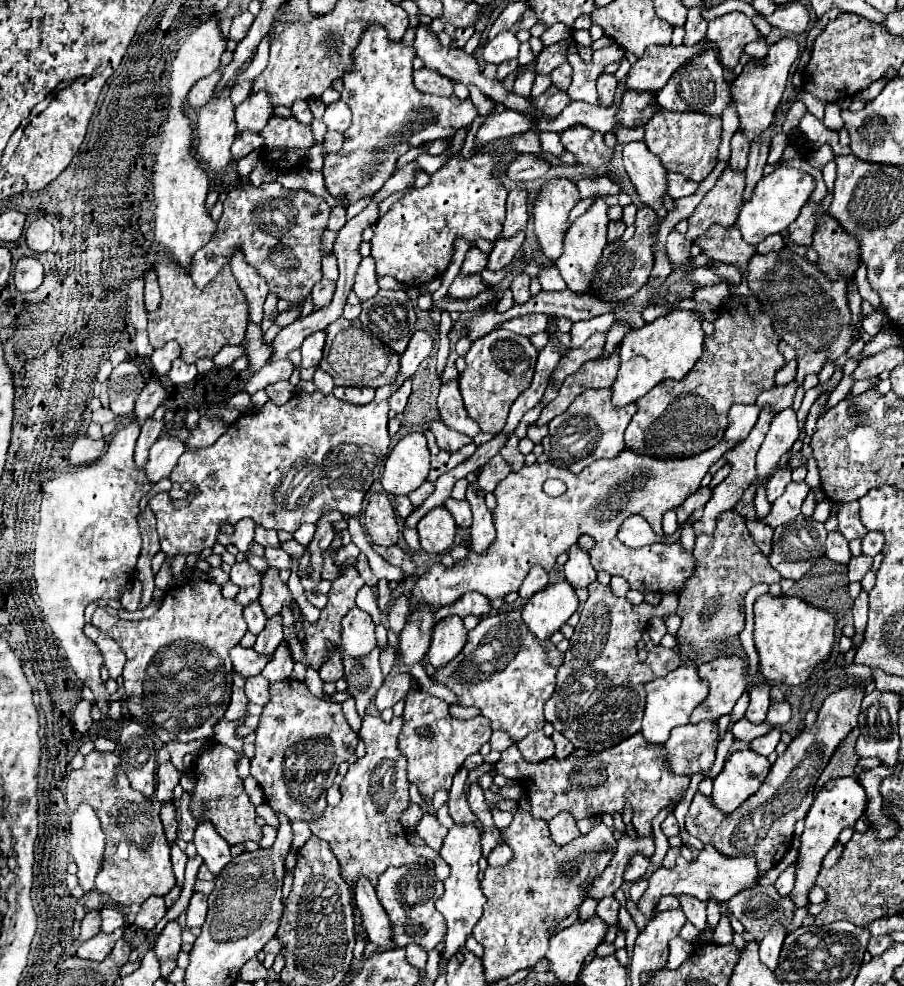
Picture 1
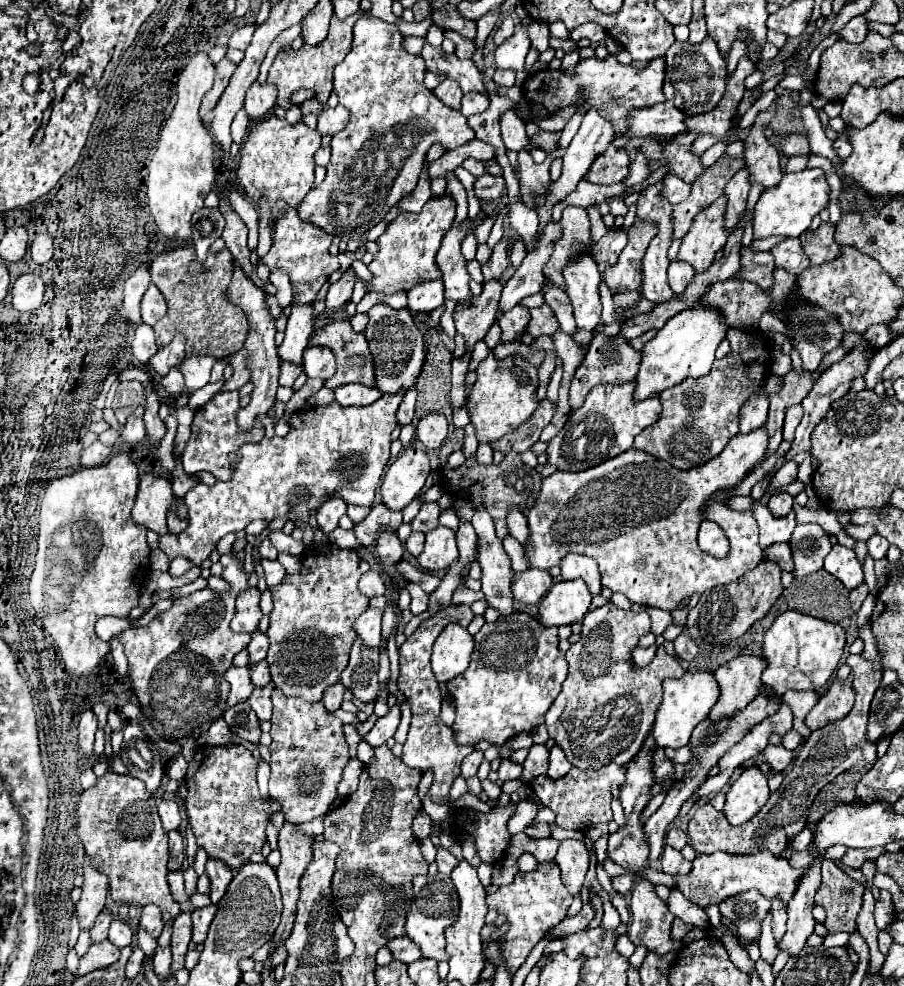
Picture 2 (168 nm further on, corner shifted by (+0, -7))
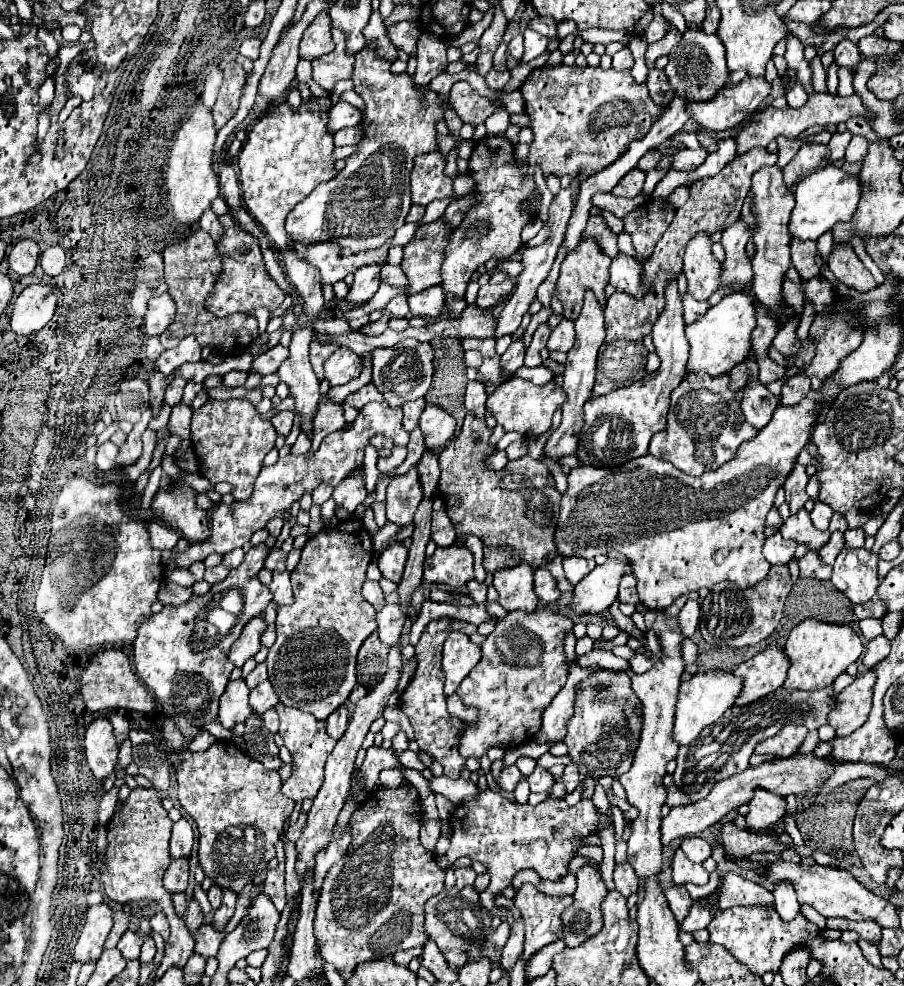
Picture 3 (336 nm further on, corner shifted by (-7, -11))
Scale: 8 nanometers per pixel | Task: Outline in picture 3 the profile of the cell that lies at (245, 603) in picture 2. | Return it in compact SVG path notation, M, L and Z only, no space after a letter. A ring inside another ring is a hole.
M256 616L246 624L246 628L242 630L238 642L234 642L232 650L228 652L228 660L236 668L242 668L246 660L256 656L256 652L260 650L260 636L262 636L264 630L266 630L266 622L264 622L262 616Z

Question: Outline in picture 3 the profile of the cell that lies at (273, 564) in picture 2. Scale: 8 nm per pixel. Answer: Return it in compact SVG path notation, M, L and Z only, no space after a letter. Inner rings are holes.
M276 572L274 580L272 580L272 584L268 588L272 592L272 600L276 602L276 606L294 602L292 586L290 586L290 572Z

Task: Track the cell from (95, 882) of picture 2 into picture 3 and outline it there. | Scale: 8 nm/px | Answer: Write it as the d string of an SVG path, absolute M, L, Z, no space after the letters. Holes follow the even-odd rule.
M90 906L86 912L84 922L84 938L78 938L74 946L74 960L76 962L96 962L104 948L104 940L113 926L113 911L108 906Z

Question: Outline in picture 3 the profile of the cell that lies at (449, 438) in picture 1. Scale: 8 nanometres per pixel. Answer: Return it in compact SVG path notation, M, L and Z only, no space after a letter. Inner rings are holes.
M426 404L424 412L420 416L420 424L418 426L420 426L422 434L424 434L426 446L432 448L432 450L438 450L438 448L442 448L454 436L456 422L442 408Z

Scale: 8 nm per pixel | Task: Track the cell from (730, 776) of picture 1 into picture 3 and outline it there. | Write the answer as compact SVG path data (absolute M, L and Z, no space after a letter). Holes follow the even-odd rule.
M756 790L748 806L750 812L746 816L746 822L754 830L764 830L774 826L786 812L786 800L780 794L770 794L766 790Z

